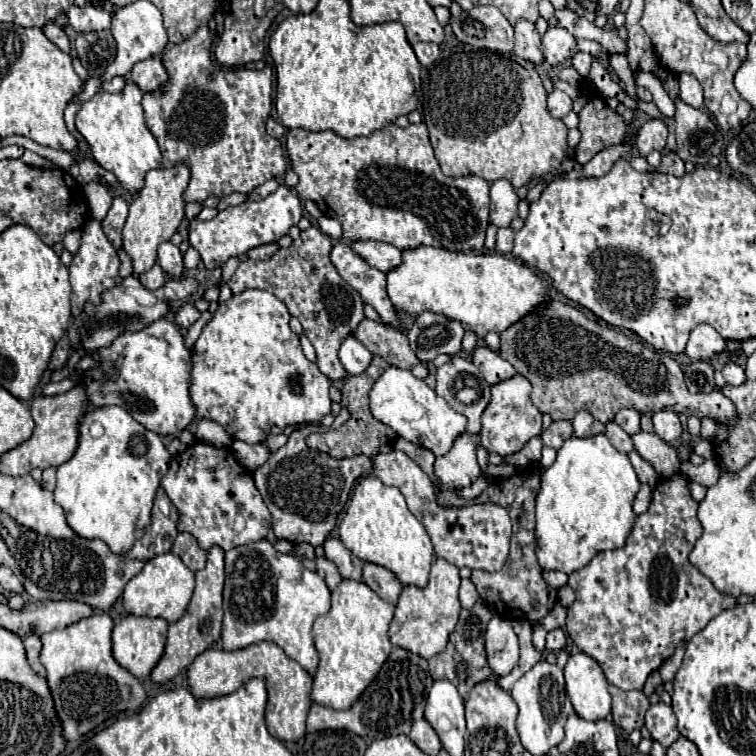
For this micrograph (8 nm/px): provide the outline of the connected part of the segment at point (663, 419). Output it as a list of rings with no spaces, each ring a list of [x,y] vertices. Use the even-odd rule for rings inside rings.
[[[658,411],[658,413],[654,413],[652,421],[654,421],[654,433],[660,439],[664,439],[666,443],[680,439],[682,425],[680,425],[680,419],[674,411]]]

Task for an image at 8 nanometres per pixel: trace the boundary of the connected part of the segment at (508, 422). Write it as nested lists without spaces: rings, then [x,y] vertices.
[[[514,375],[512,379],[496,383],[492,387],[492,399],[482,413],[480,445],[488,453],[508,457],[512,453],[518,453],[532,437],[538,437],[540,433],[542,433],[542,413],[530,401],[530,381],[522,375]]]

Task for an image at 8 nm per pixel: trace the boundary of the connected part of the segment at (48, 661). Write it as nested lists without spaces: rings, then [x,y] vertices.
[[[94,613],[66,629],[56,629],[52,633],[42,635],[44,647],[42,647],[40,661],[48,671],[46,679],[48,679],[52,697],[54,697],[56,713],[64,727],[64,737],[68,741],[76,741],[78,737],[86,735],[88,731],[94,731],[98,725],[116,717],[118,713],[130,711],[130,707],[132,707],[132,711],[136,711],[146,701],[146,691],[144,691],[142,683],[130,671],[120,667],[112,655],[112,629],[114,629],[114,621],[108,613],[102,613],[102,615]]]

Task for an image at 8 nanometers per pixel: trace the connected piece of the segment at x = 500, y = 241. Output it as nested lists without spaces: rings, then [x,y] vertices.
[[[510,227],[498,229],[498,235],[496,235],[496,251],[498,253],[510,253],[512,251],[512,241],[514,241],[514,231]]]

